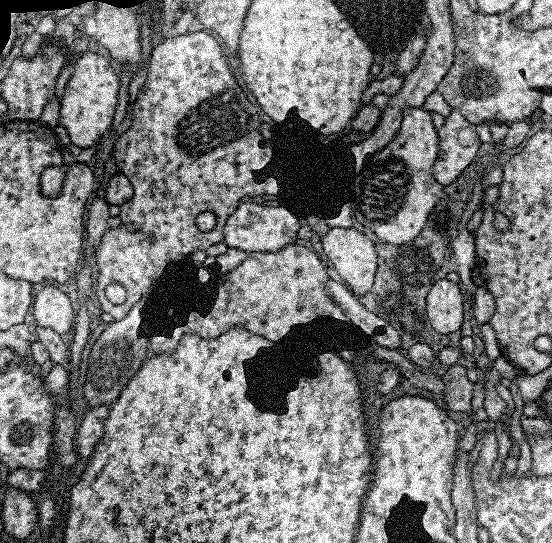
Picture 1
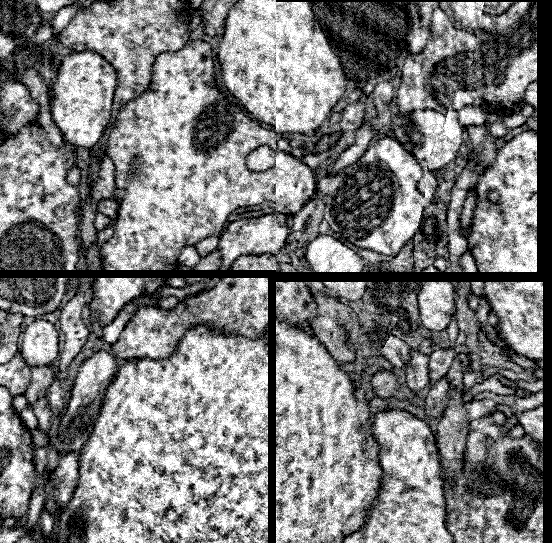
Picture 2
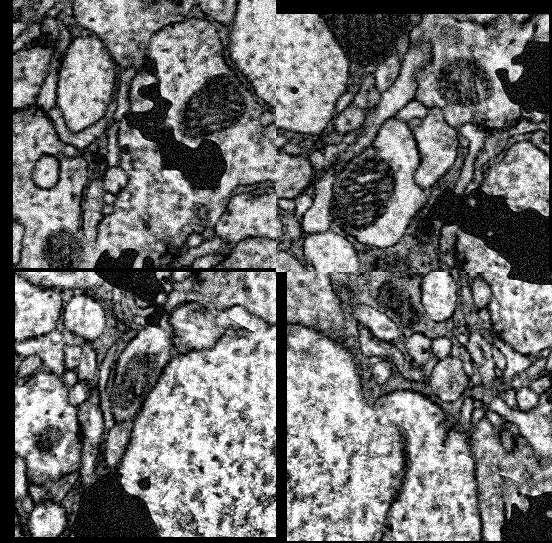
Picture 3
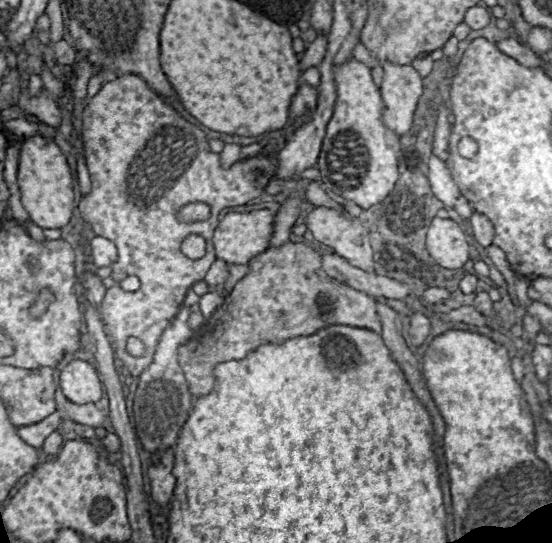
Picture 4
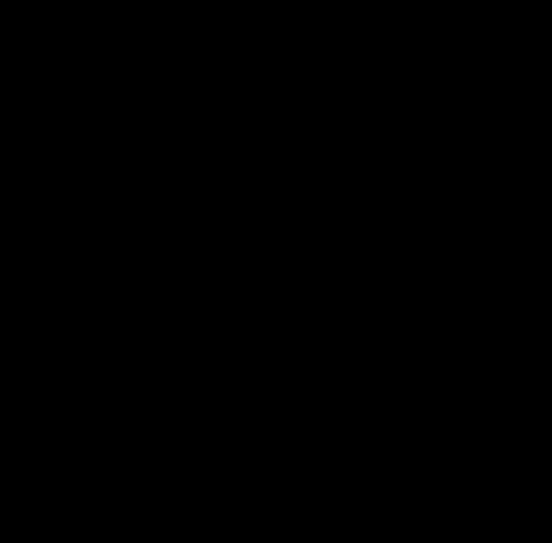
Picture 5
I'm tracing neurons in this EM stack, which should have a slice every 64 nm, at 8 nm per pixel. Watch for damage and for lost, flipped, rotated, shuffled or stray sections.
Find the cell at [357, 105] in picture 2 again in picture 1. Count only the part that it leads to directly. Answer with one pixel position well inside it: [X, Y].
[368, 119]

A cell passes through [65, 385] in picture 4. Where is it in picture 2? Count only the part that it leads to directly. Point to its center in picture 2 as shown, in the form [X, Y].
[40, 345]

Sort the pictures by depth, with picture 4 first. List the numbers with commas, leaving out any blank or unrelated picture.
4, 1, 3, 2

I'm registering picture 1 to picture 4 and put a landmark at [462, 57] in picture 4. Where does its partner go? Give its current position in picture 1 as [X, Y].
[527, 139]

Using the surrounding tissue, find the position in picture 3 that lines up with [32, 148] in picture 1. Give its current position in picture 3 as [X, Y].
[29, 135]

